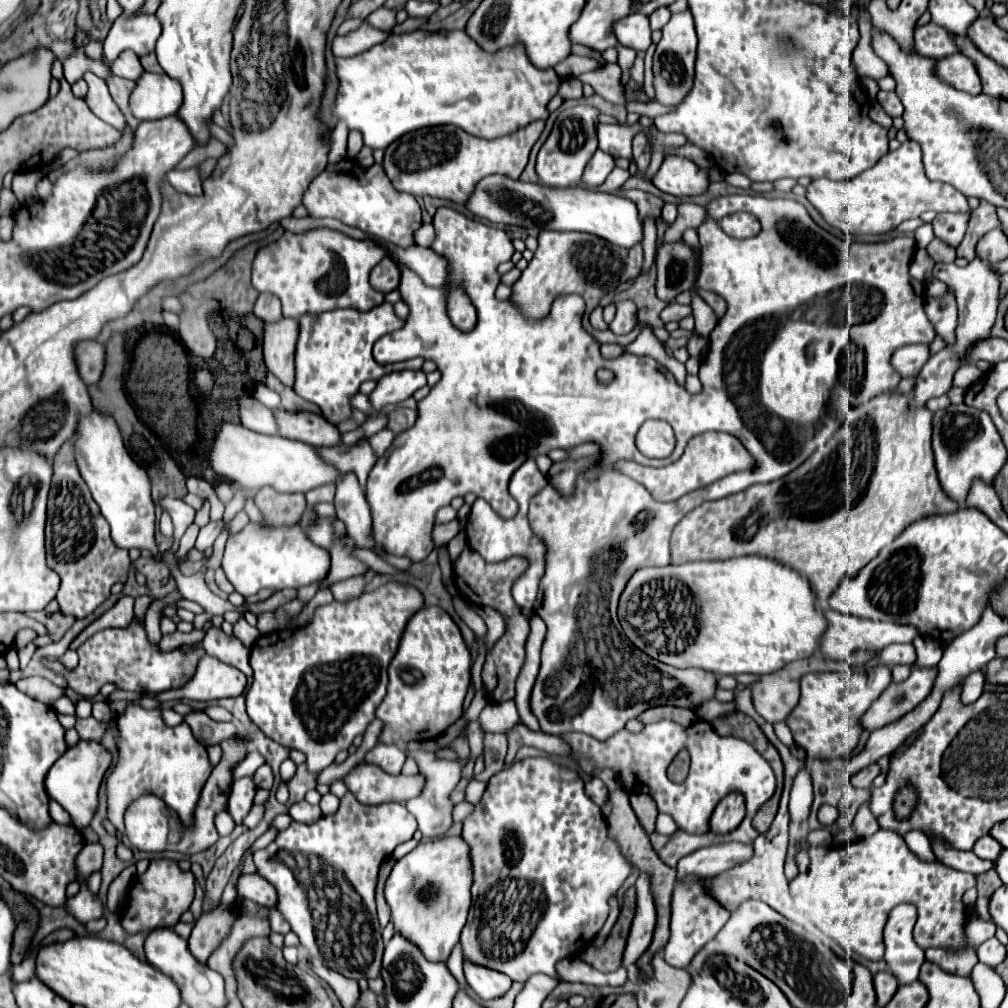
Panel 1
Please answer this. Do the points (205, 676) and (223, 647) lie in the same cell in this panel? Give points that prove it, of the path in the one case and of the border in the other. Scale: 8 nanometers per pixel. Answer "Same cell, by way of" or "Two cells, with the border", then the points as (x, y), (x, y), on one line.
Two cells, with the border (205, 654), (211, 655), (213, 658), (218, 658), (221, 662), (232, 664), (234, 667), (240, 669), (242, 673), (245, 673), (247, 677)

